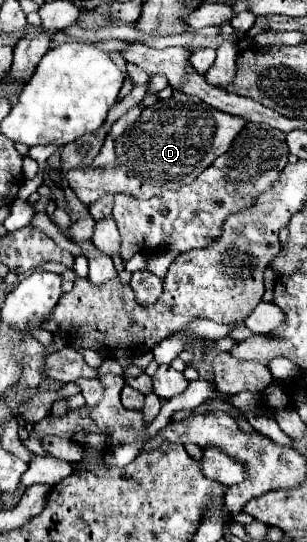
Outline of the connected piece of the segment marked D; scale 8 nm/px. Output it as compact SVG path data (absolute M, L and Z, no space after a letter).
M175 91L167 101L143 109L141 117L117 139L115 169L71 169L67 173L69 187L85 205L103 195L125 193L137 199L151 199L163 189L181 189L229 149L243 125L245 119L217 111L199 101L199 97Z

